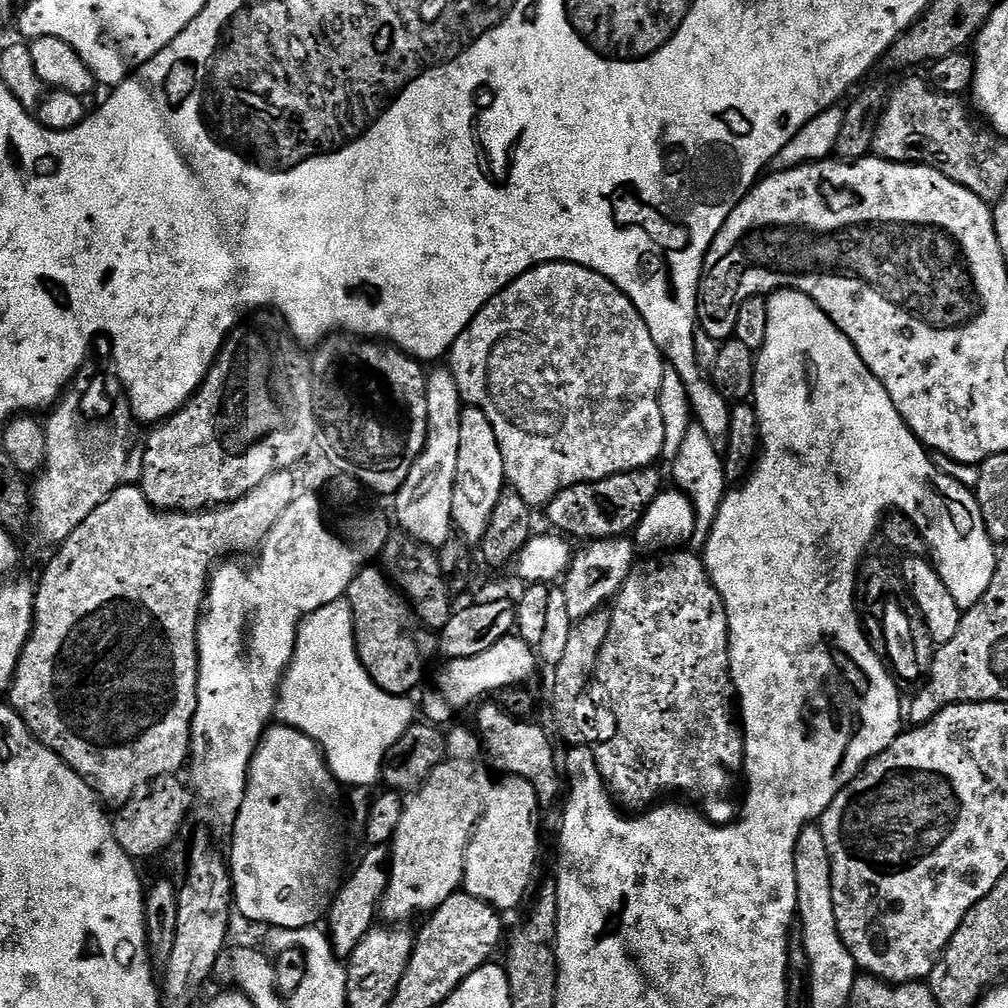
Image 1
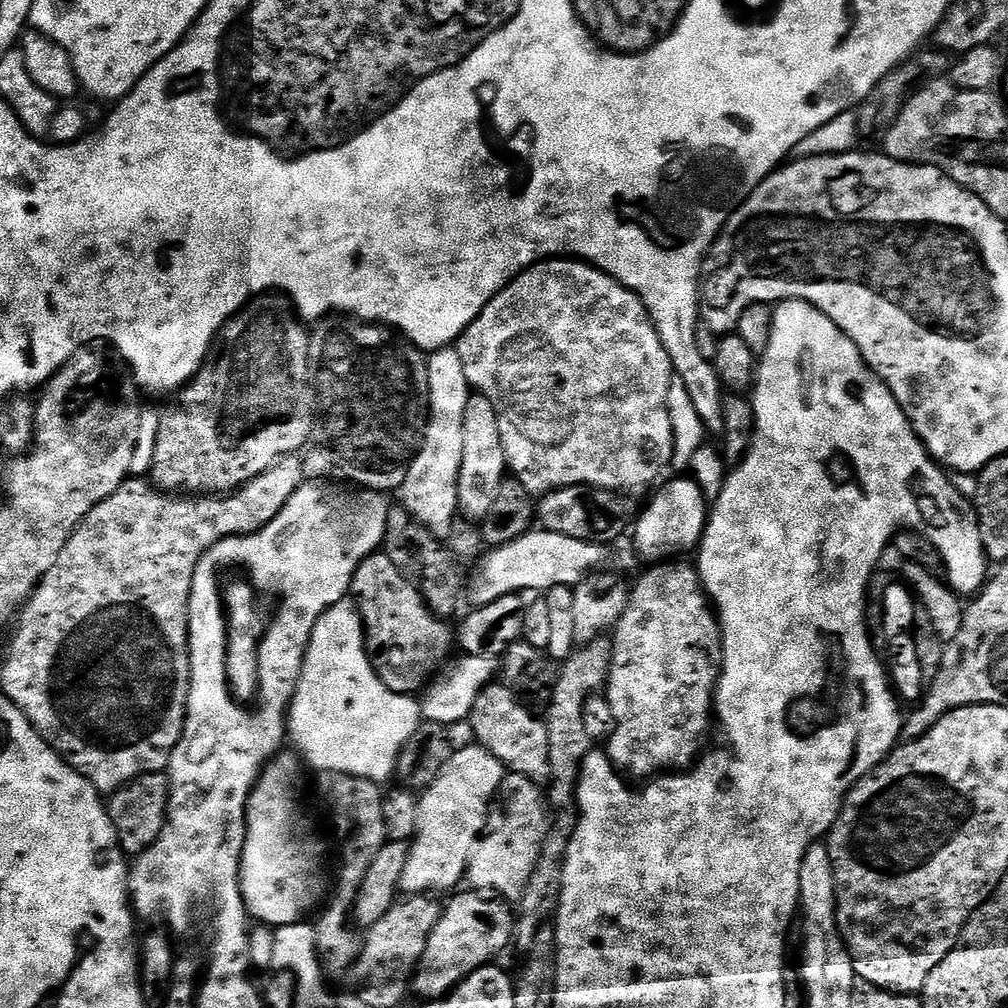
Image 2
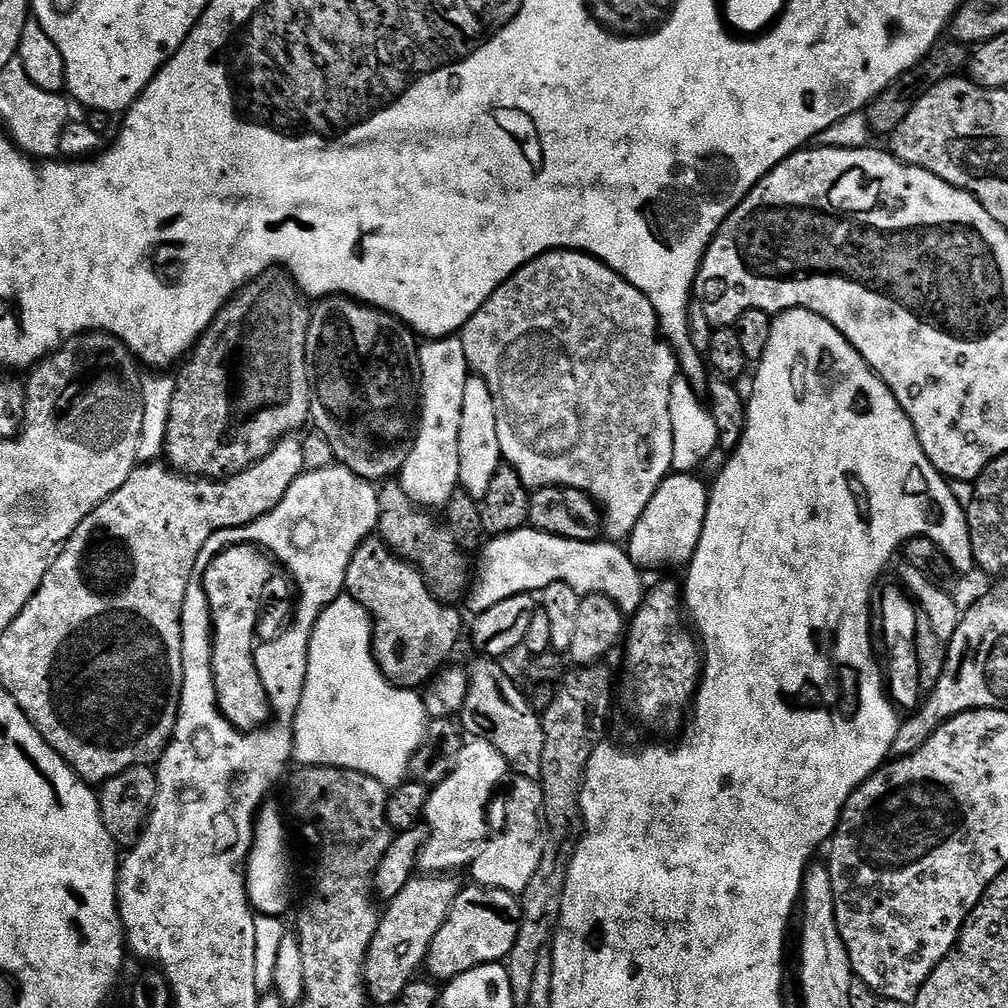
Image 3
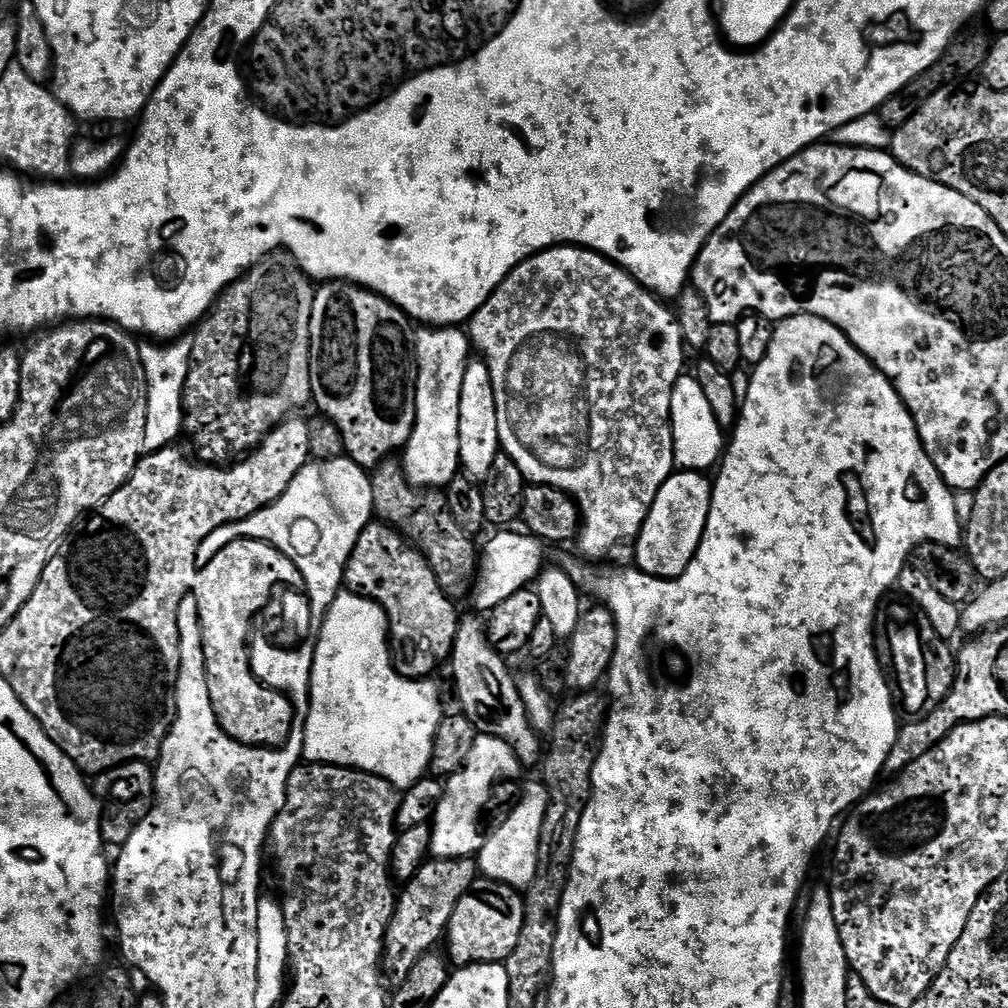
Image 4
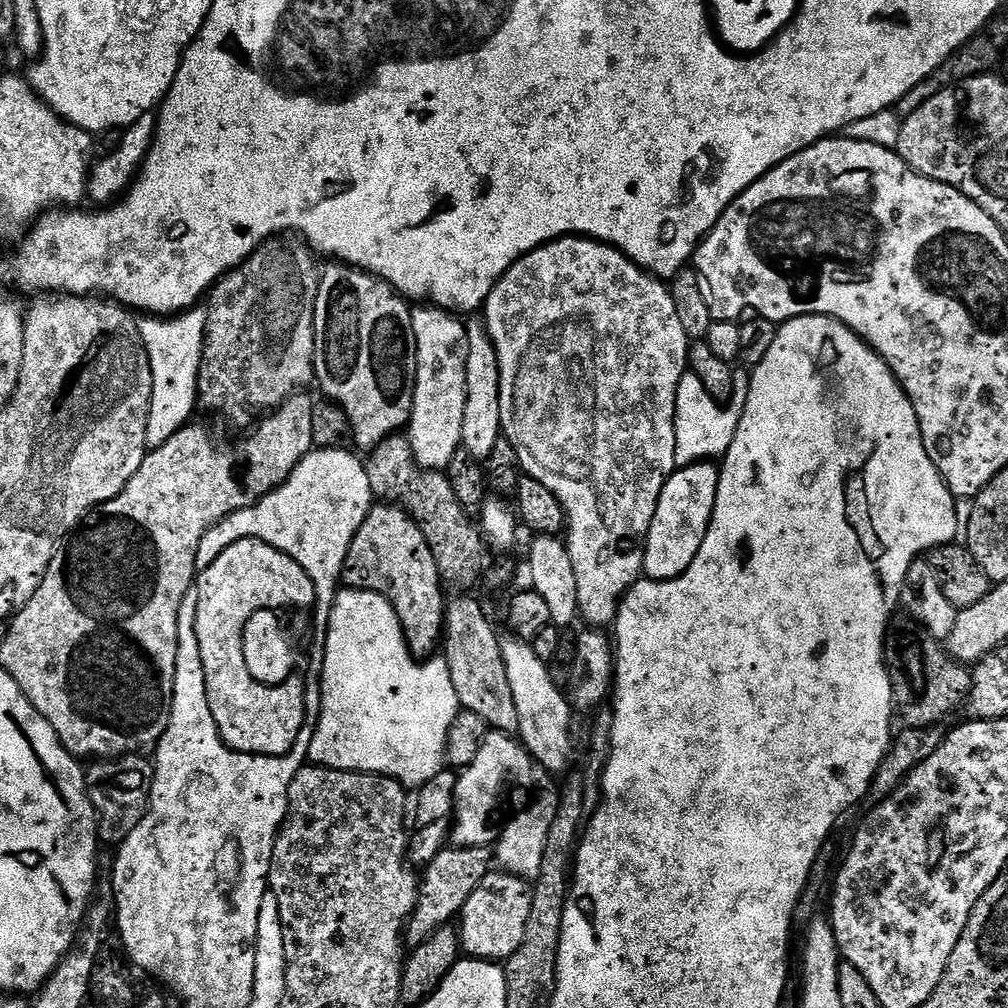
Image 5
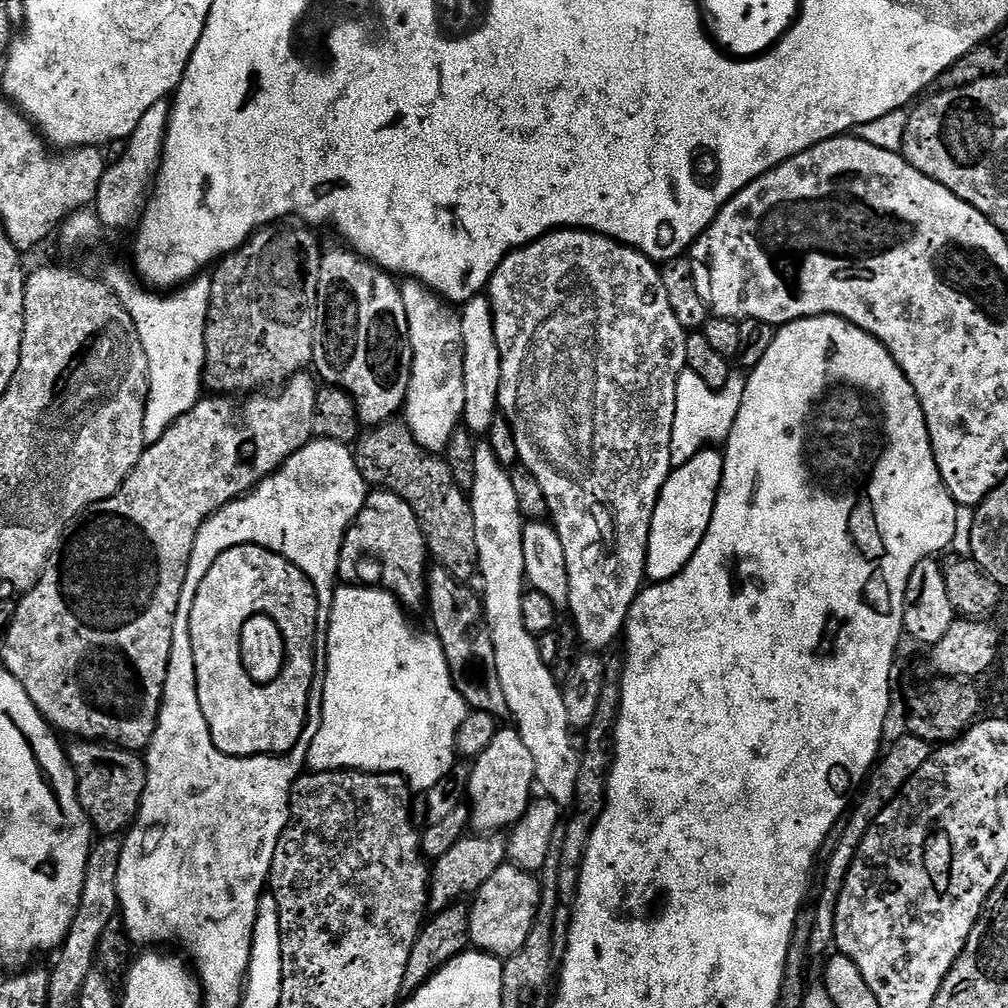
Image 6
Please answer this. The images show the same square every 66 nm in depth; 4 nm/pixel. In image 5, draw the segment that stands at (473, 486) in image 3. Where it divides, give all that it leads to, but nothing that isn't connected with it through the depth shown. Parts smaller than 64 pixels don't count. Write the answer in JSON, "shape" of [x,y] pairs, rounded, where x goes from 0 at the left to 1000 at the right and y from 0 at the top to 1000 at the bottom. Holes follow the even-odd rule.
{"shape":[[[475,316],[463,318],[464,350],[462,351],[462,407],[458,415],[458,444],[473,458],[483,458],[490,442],[498,436],[496,427],[496,372],[494,351],[484,327]]]}

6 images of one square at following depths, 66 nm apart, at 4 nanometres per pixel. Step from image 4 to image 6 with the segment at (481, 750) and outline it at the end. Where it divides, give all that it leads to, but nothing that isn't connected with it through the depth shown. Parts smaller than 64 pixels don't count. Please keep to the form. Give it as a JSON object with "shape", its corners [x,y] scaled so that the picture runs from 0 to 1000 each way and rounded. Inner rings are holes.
{"shape":[[[497,721],[490,728],[490,736],[482,740],[482,744],[474,751],[471,751],[469,762],[464,766],[464,788],[463,797],[467,803],[467,824],[472,827],[496,827],[507,822],[522,808],[524,799],[529,793],[531,772],[531,756],[526,745],[511,721]]]}

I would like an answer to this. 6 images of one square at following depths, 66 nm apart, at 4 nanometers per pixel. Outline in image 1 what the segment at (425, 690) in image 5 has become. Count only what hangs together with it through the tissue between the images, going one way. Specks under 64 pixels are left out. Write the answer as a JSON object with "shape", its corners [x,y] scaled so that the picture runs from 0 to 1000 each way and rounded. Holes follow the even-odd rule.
{"shape":[[[344,594],[319,601],[299,615],[290,656],[278,677],[274,710],[277,717],[296,723],[319,743],[338,779],[365,782],[378,777],[385,745],[411,717],[407,695],[405,690],[380,687],[363,669],[355,653]]]}

